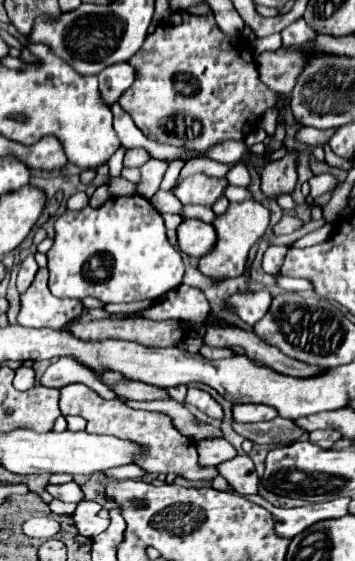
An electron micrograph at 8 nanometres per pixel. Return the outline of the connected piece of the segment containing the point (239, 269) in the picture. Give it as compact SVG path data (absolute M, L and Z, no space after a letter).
M253 199L229 203L227 211L213 219L213 227L217 231L215 247L213 247L213 251L209 251L205 257L199 259L197 269L211 281L225 281L225 279L241 277L247 269L247 257L249 257L251 247L255 245L257 239L263 237L265 229L269 227L269 211Z

